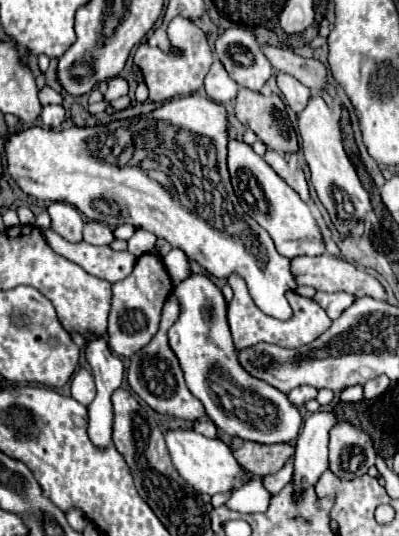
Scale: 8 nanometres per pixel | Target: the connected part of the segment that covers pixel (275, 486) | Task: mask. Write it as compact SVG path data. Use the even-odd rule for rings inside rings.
M294 457L289 459L281 471L276 474L267 475L263 478L263 485L271 495L278 494L282 488L291 480L293 473Z

